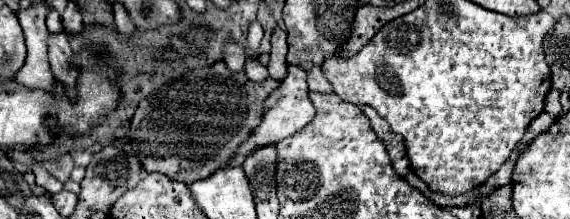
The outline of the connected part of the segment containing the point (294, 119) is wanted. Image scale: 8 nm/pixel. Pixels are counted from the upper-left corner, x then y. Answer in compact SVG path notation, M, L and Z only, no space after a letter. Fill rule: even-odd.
M289 66L287 76L279 82L279 88L267 96L265 104L263 104L263 118L261 124L253 130L253 134L239 146L237 154L229 160L231 166L241 166L245 162L245 158L249 156L249 152L269 146L269 144L277 144L279 140L293 136L297 130L301 130L305 124L309 124L309 120L313 120L313 104L307 96L309 88L305 82L305 70L299 66Z

